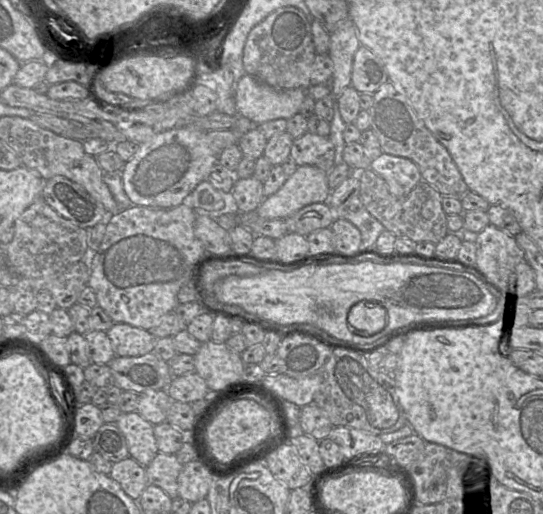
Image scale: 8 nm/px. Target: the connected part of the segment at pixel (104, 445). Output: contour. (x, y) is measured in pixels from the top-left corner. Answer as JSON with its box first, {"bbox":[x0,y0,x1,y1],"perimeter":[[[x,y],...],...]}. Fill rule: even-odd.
{"bbox":[92,423,129,463],"perimeter":[[[104,423],[92,440],[94,451],[111,463],[116,463],[129,456],[125,436],[116,423]]]}

